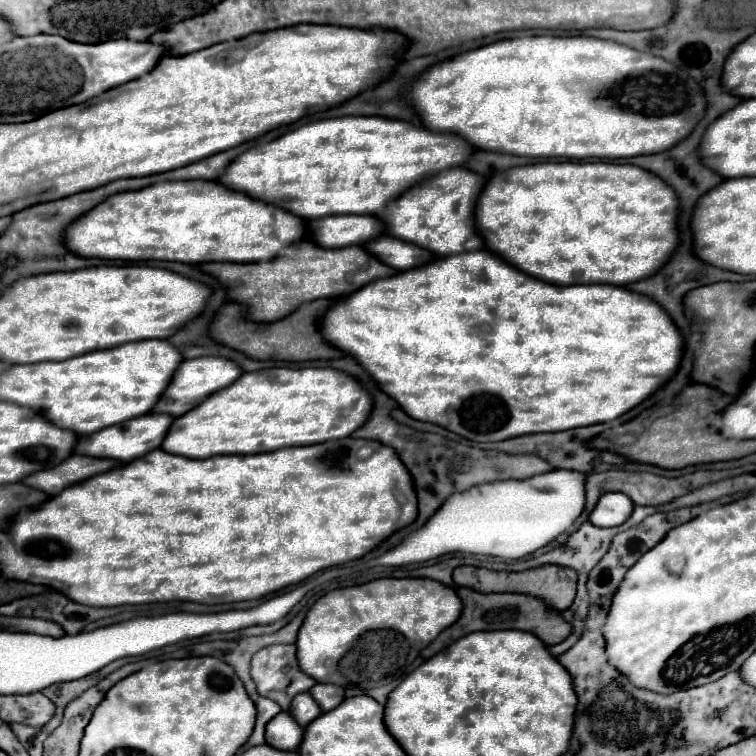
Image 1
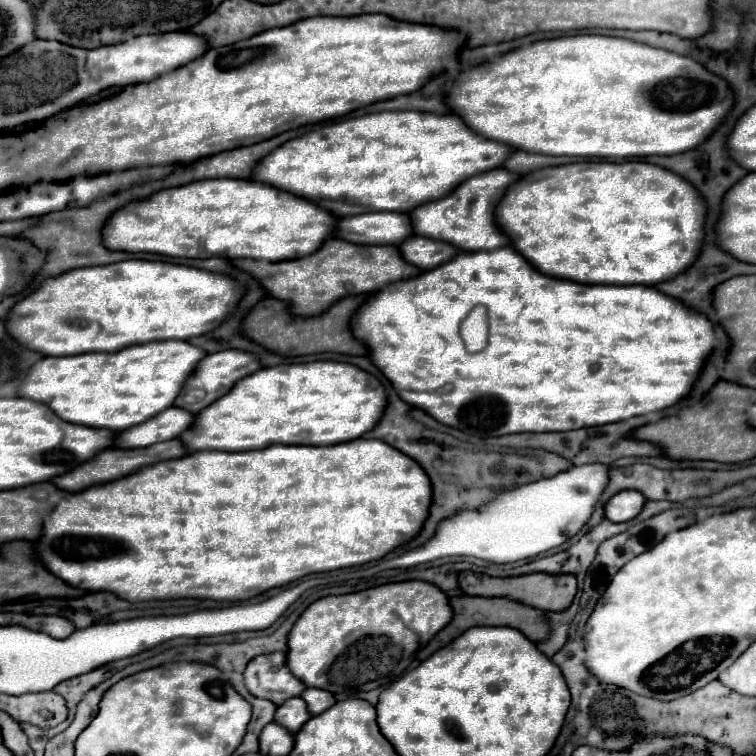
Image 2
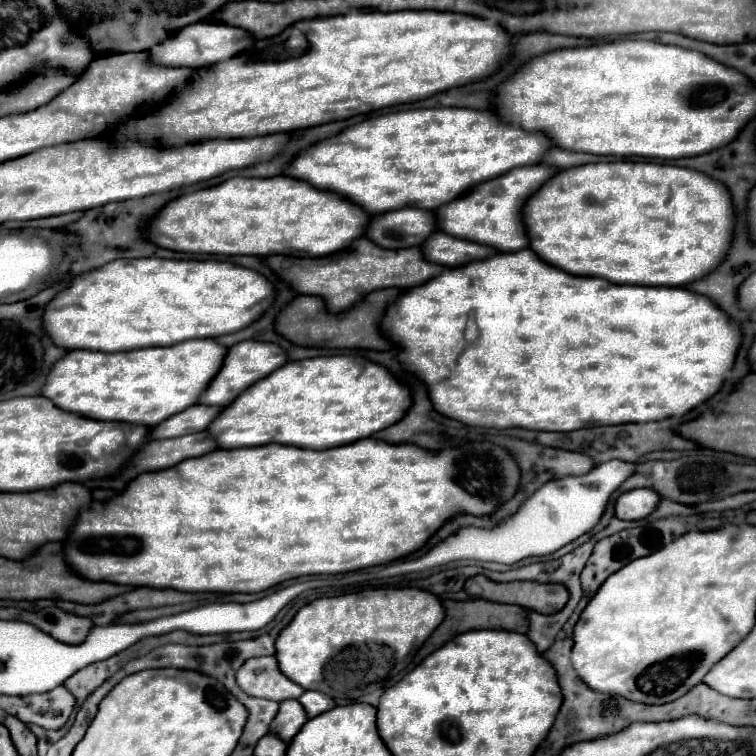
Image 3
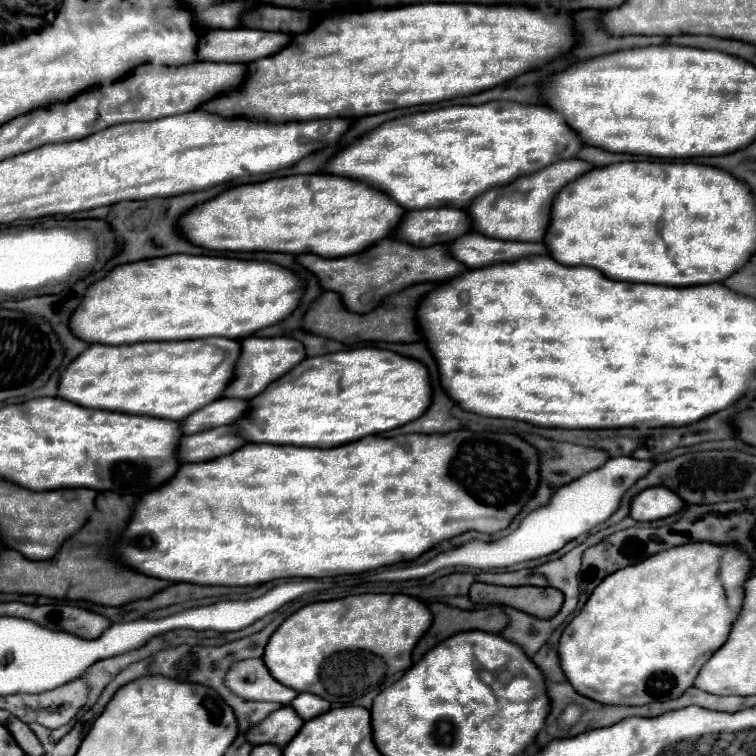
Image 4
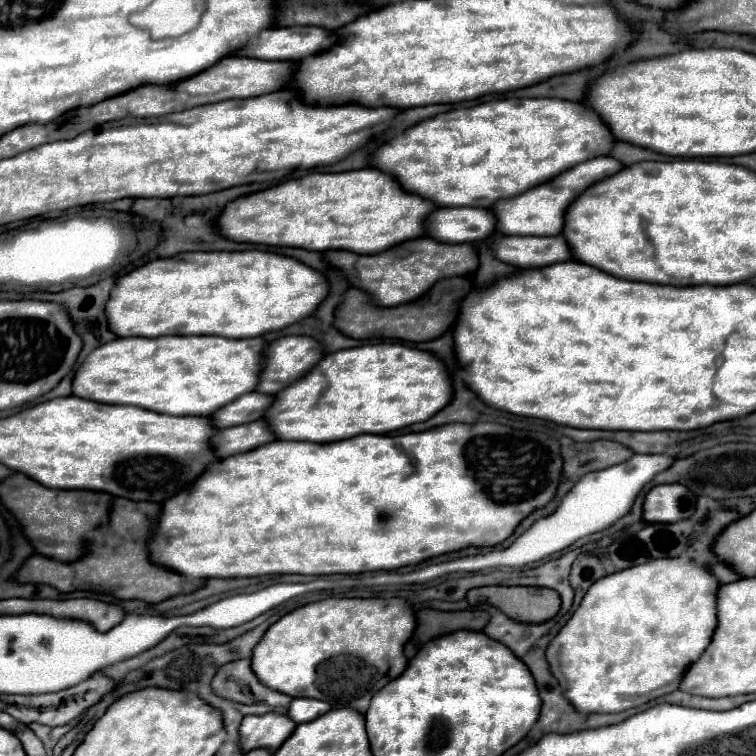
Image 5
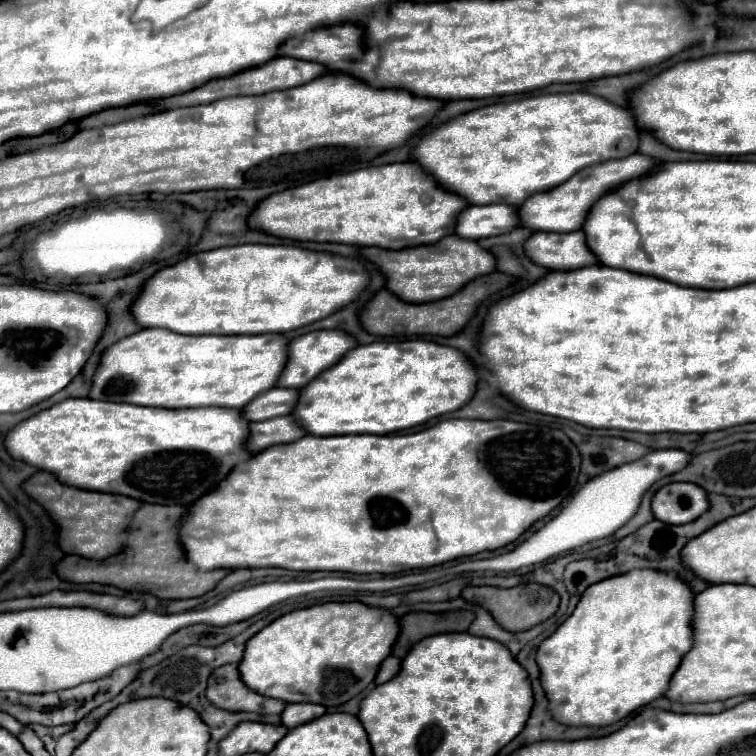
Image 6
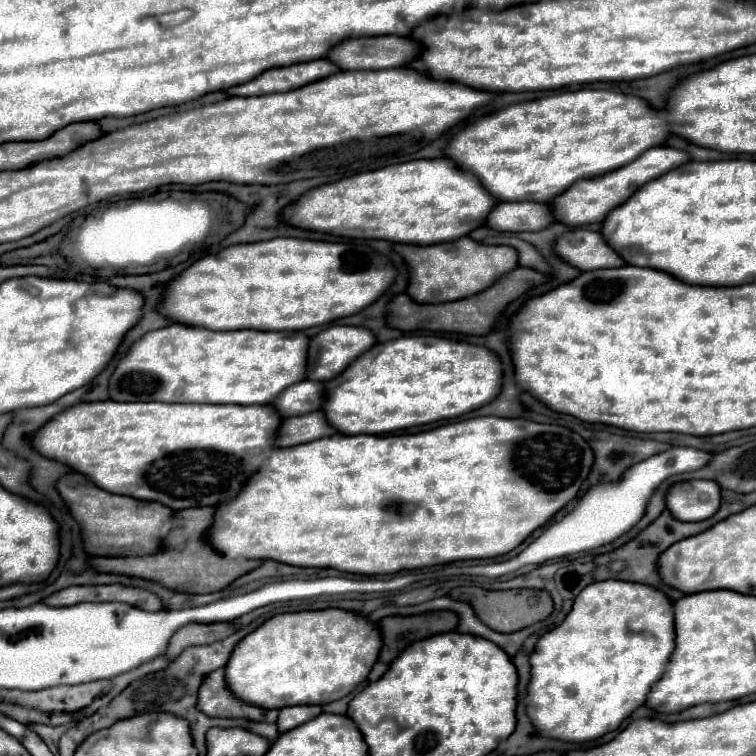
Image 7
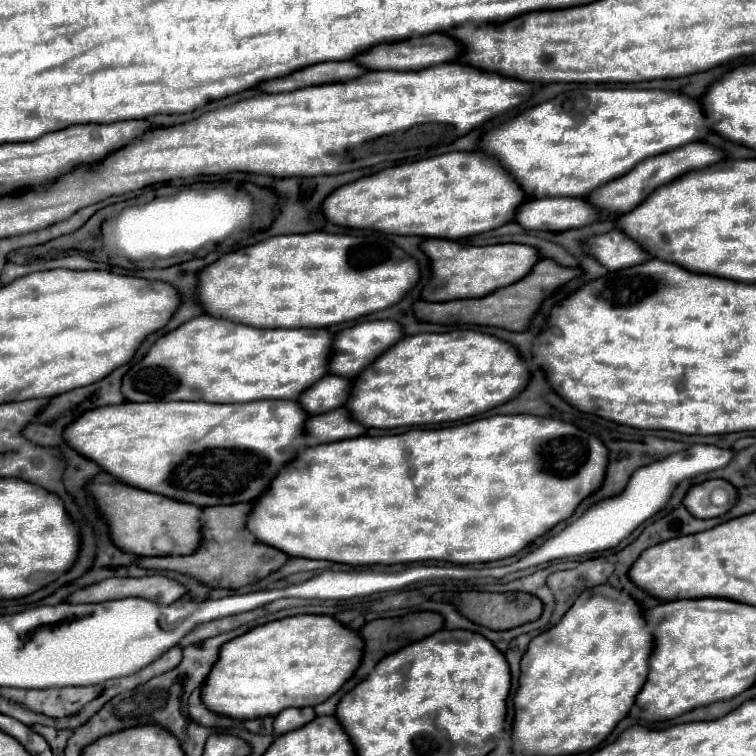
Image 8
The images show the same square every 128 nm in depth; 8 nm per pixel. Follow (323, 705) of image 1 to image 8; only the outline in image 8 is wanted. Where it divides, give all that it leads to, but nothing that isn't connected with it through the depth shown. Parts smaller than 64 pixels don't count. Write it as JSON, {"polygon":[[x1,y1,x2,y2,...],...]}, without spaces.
{"polygon":[[286,708,274,718,274,734,280,736,280,734,286,734,288,730,296,730,312,722,314,716,316,714,312,708]]}

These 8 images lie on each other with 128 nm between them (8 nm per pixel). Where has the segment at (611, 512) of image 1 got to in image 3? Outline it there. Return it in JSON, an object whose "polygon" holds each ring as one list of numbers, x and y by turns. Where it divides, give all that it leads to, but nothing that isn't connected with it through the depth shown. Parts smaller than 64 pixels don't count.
{"polygon":[[630,490,618,498,616,516,620,520,642,520,658,508,660,500,662,498,654,494,654,490]]}

